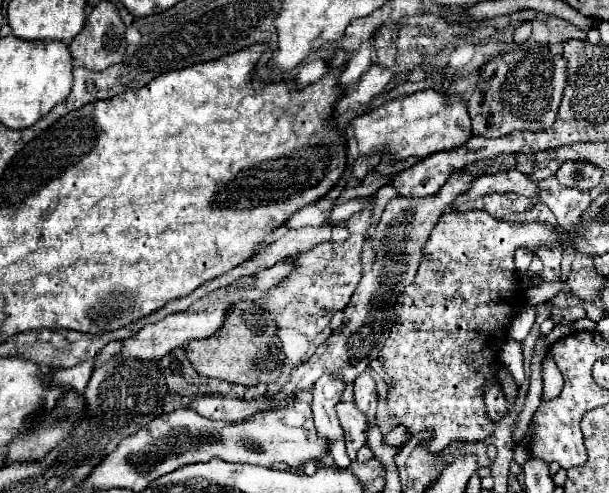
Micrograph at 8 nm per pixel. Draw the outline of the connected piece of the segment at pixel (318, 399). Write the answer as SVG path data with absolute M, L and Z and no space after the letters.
M324 374L312 386L312 412L314 412L316 428L320 430L320 434L328 434L330 438L336 438L336 446L332 446L330 456L340 468L350 466L350 458L344 448L344 430L336 416L336 404L340 402L344 388L346 388L346 380L342 380L342 376L338 374Z

